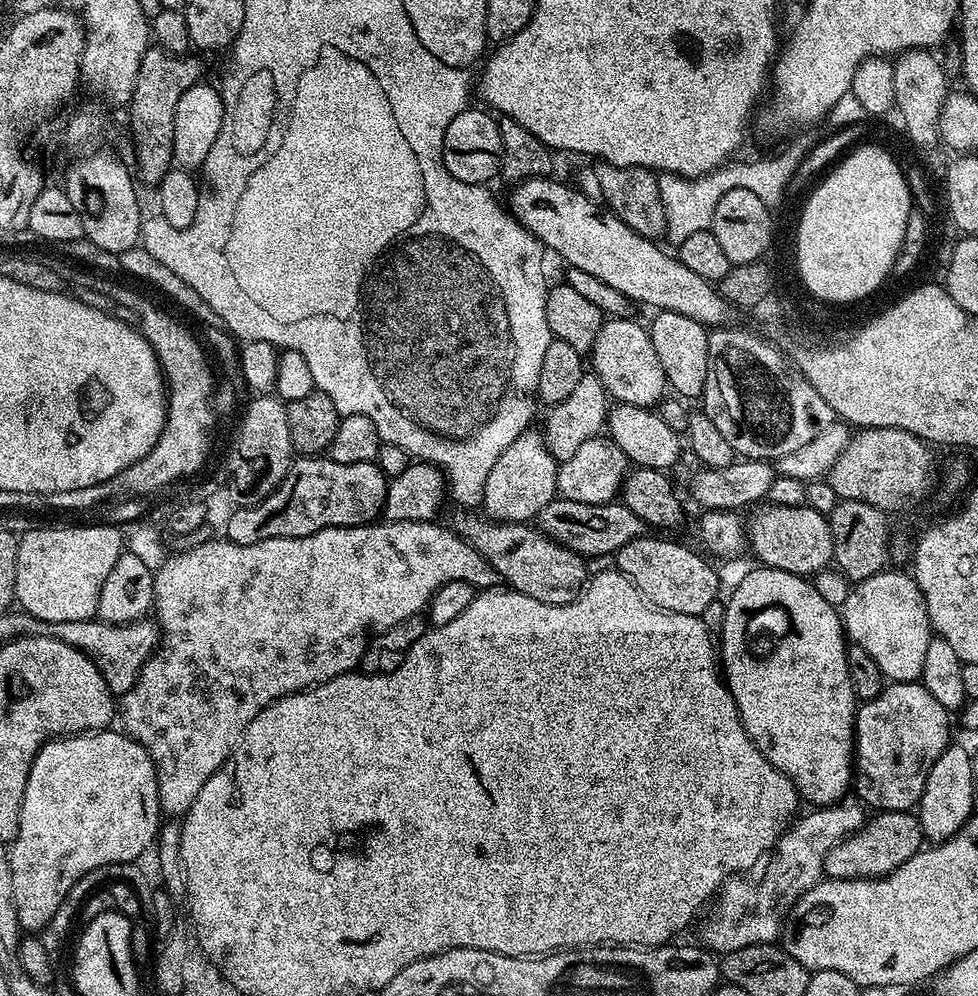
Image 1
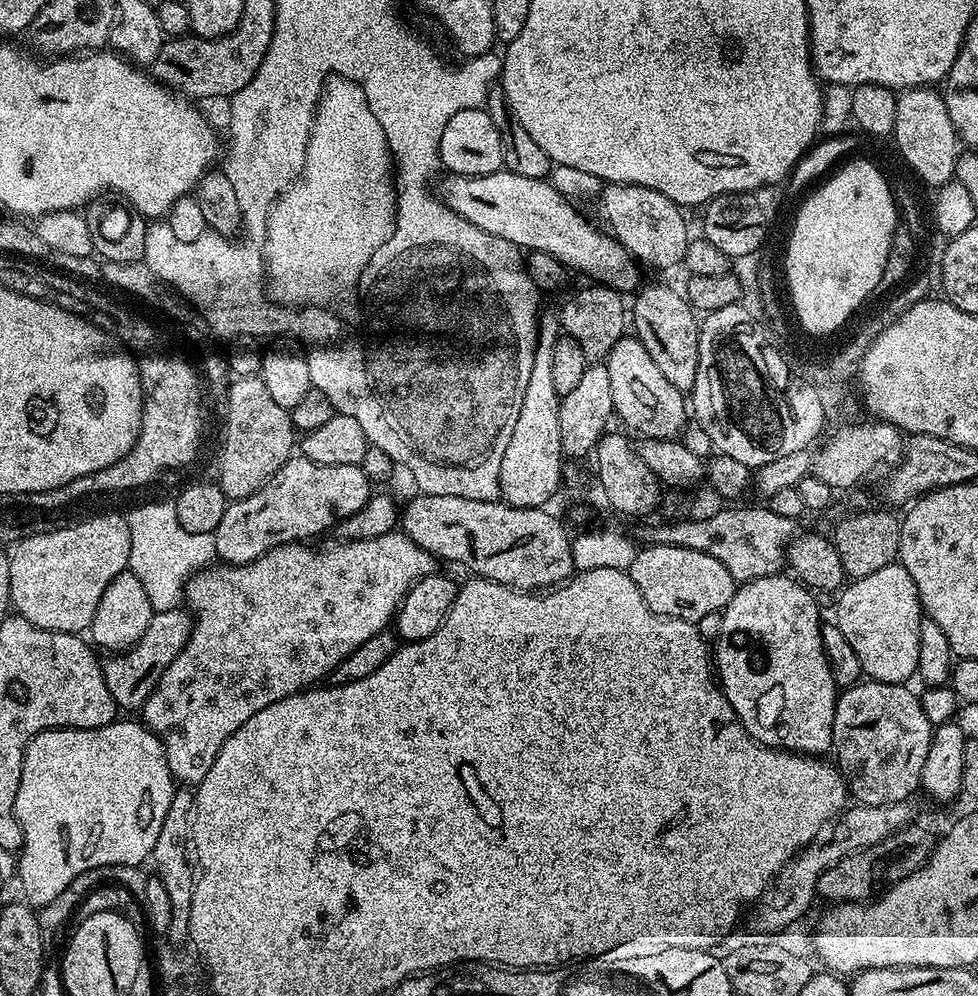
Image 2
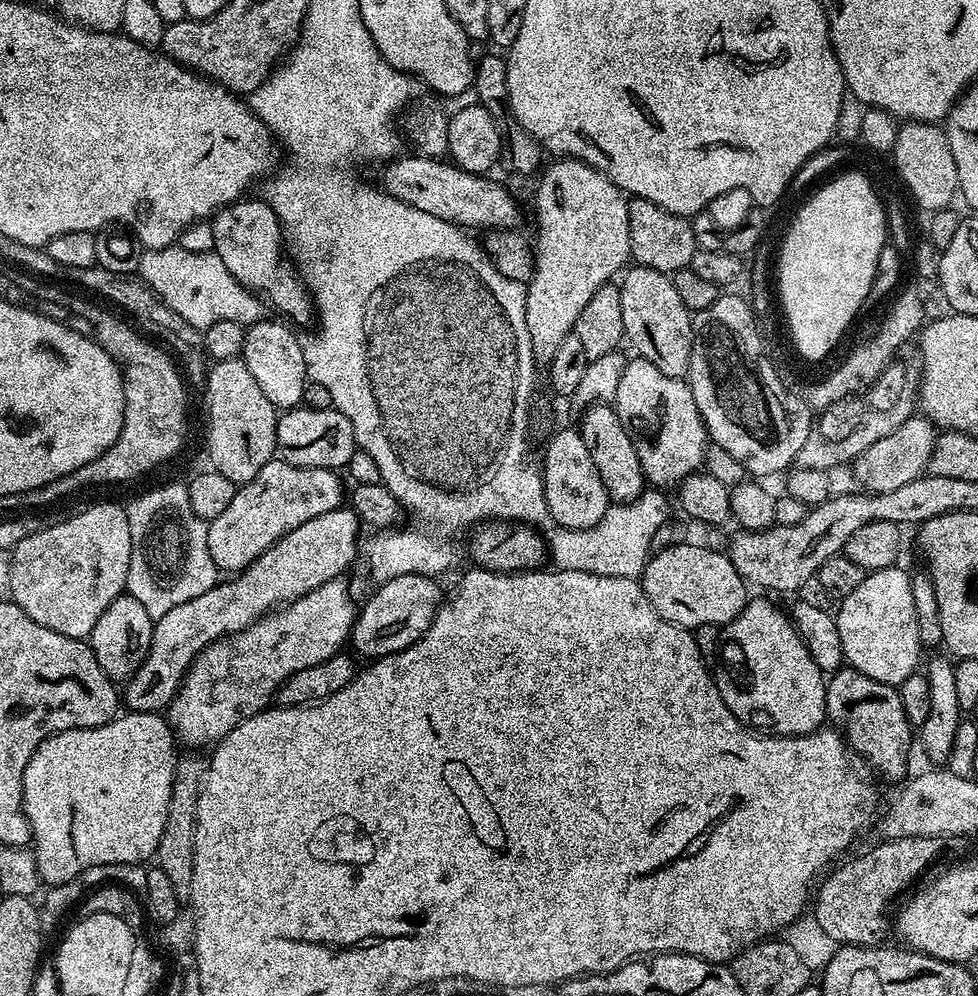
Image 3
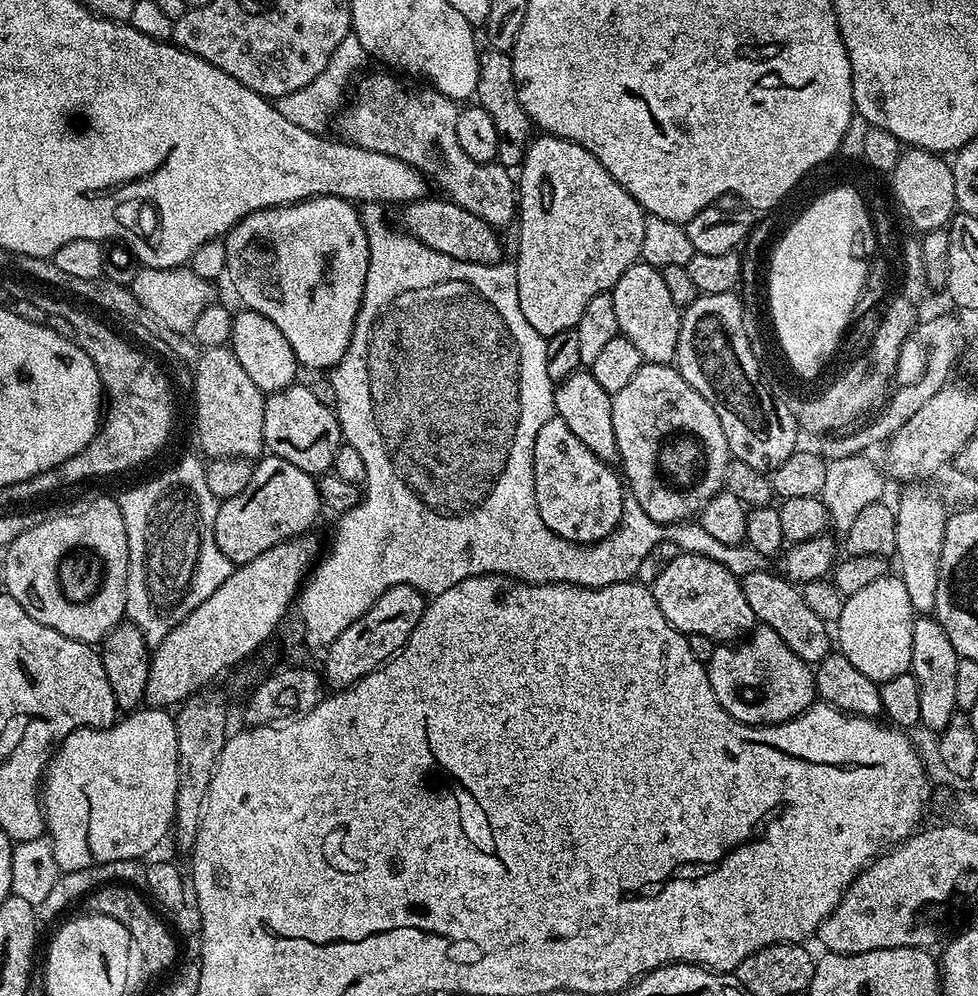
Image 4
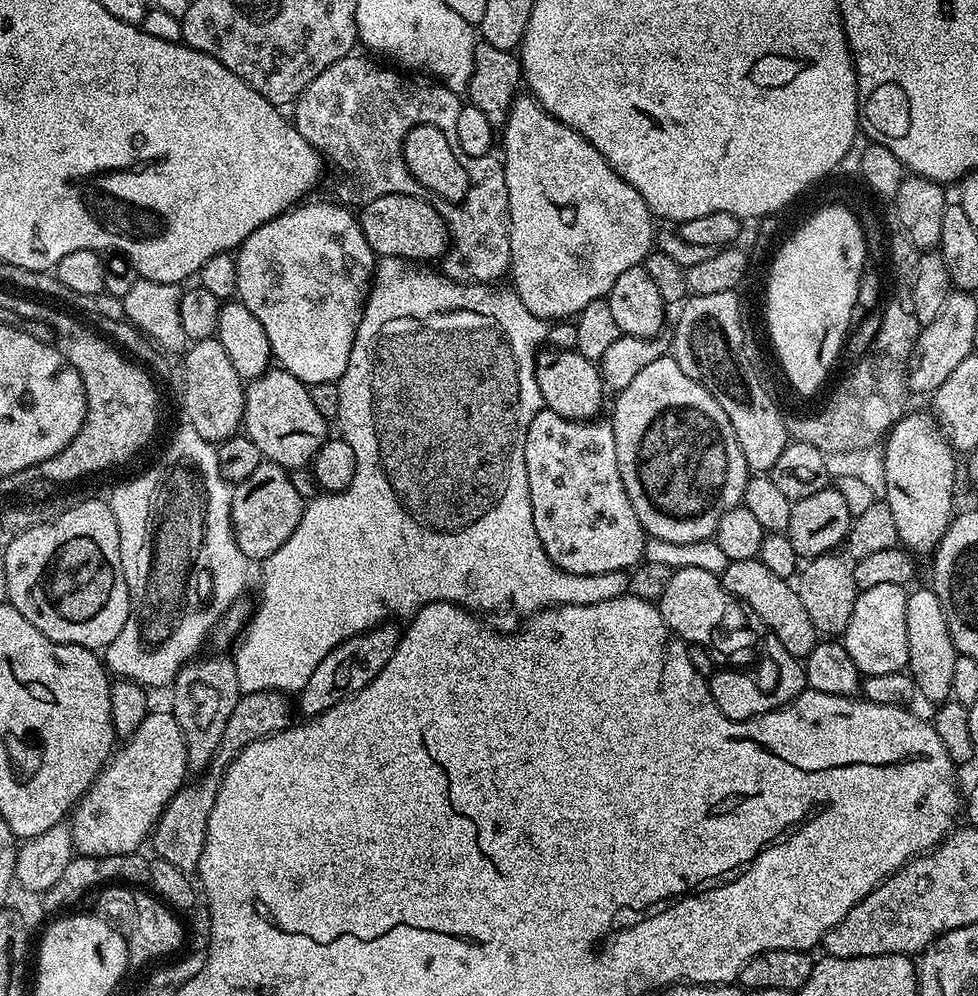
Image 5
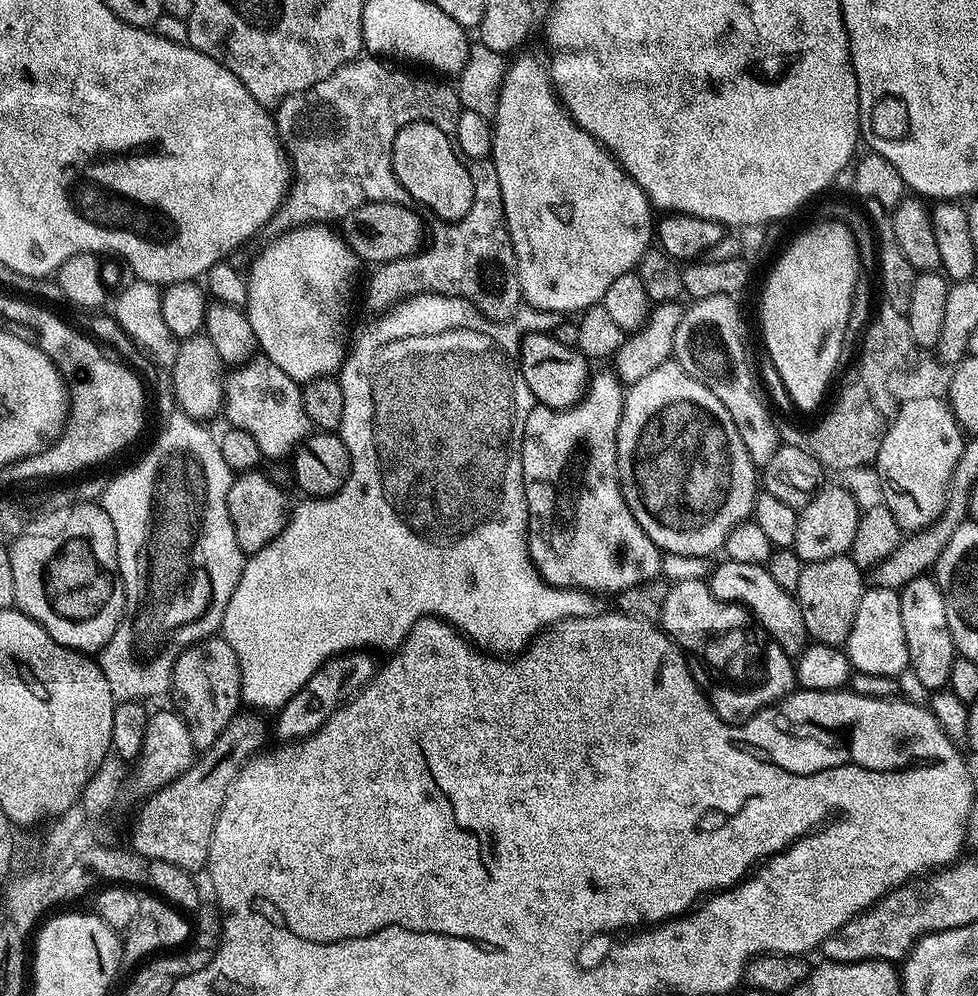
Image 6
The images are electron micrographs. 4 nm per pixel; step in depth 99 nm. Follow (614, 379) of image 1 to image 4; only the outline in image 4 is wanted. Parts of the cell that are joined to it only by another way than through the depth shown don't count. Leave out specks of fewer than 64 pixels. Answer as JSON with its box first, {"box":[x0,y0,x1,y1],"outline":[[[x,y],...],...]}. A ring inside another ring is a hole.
{"box":[612,363,730,524],"outline":[[[641,363],[638,374],[612,396],[612,417],[620,451],[618,464],[630,495],[659,524],[679,524],[699,517],[706,502],[724,488],[730,453],[722,422],[718,422],[714,406],[691,388],[672,364]]]}

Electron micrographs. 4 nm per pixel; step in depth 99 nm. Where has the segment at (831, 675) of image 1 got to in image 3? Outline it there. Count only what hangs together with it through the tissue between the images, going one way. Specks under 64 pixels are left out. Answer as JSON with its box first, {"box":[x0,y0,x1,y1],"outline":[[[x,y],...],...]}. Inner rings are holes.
{"box":[714,599,828,736],"outline":[[[749,599],[738,618],[720,628],[714,675],[722,702],[726,702],[734,718],[738,718],[749,730],[770,736],[808,736],[825,727],[828,715],[825,673],[820,672],[814,658],[810,658],[810,650],[806,650],[789,613],[768,600]]]}

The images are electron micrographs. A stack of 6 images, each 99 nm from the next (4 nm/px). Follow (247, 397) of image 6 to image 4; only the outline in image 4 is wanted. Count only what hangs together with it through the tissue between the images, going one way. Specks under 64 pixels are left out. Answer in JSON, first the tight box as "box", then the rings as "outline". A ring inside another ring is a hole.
{"box":[262,382,342,474],"outline":[[[297,382],[289,388],[267,393],[262,434],[269,453],[313,474],[329,471],[342,443],[340,420],[329,405],[314,398],[307,383]]]}

